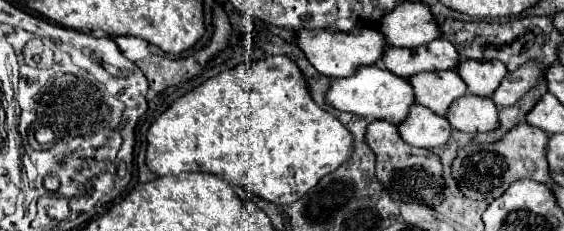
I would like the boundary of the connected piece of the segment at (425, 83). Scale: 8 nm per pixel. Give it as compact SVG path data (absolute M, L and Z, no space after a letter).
M439 70L435 74L413 74L409 78L415 104L421 104L435 114L443 116L449 110L449 104L467 92L467 86L455 70Z

